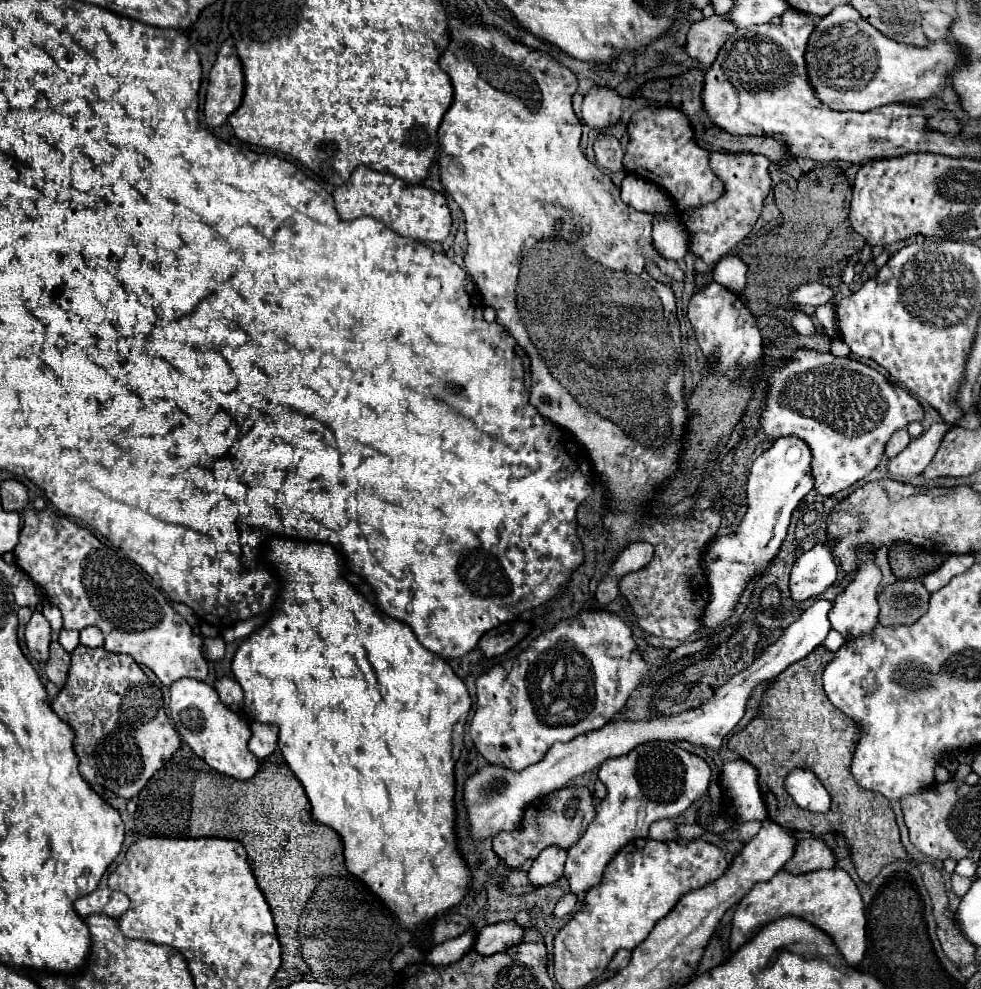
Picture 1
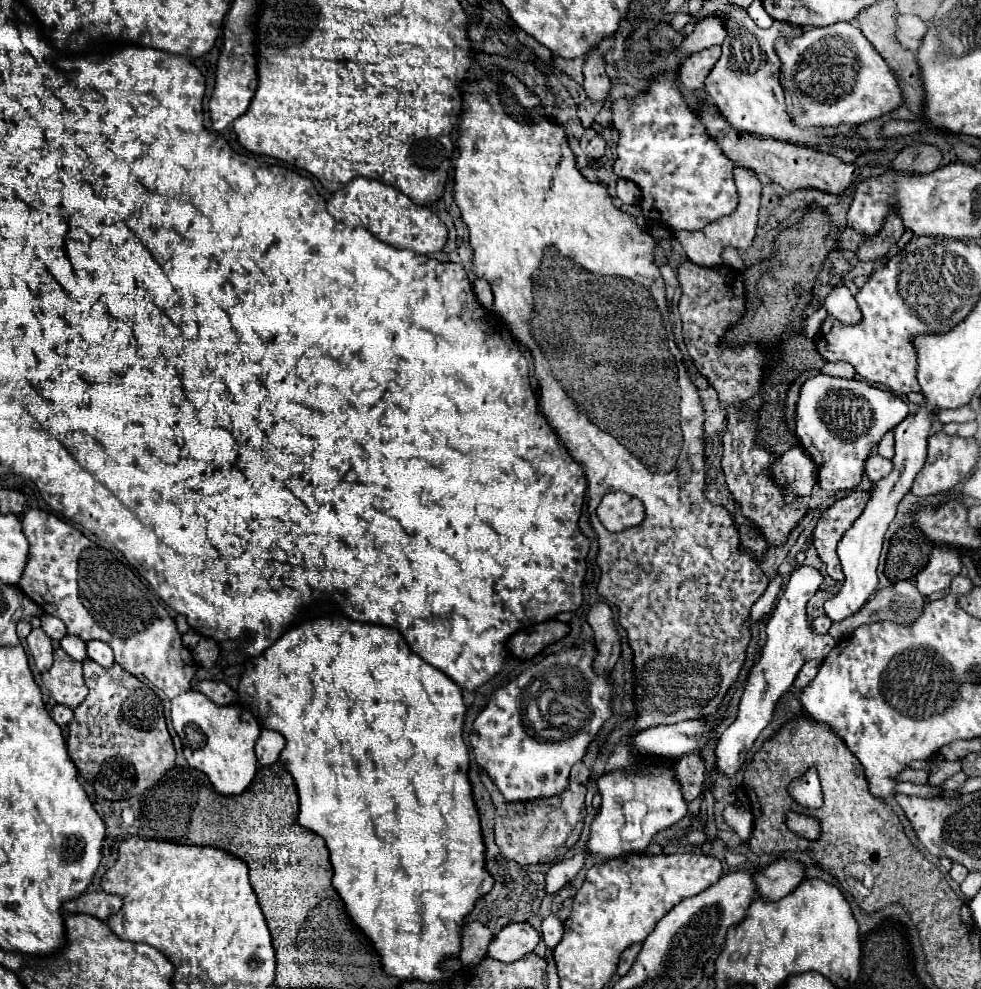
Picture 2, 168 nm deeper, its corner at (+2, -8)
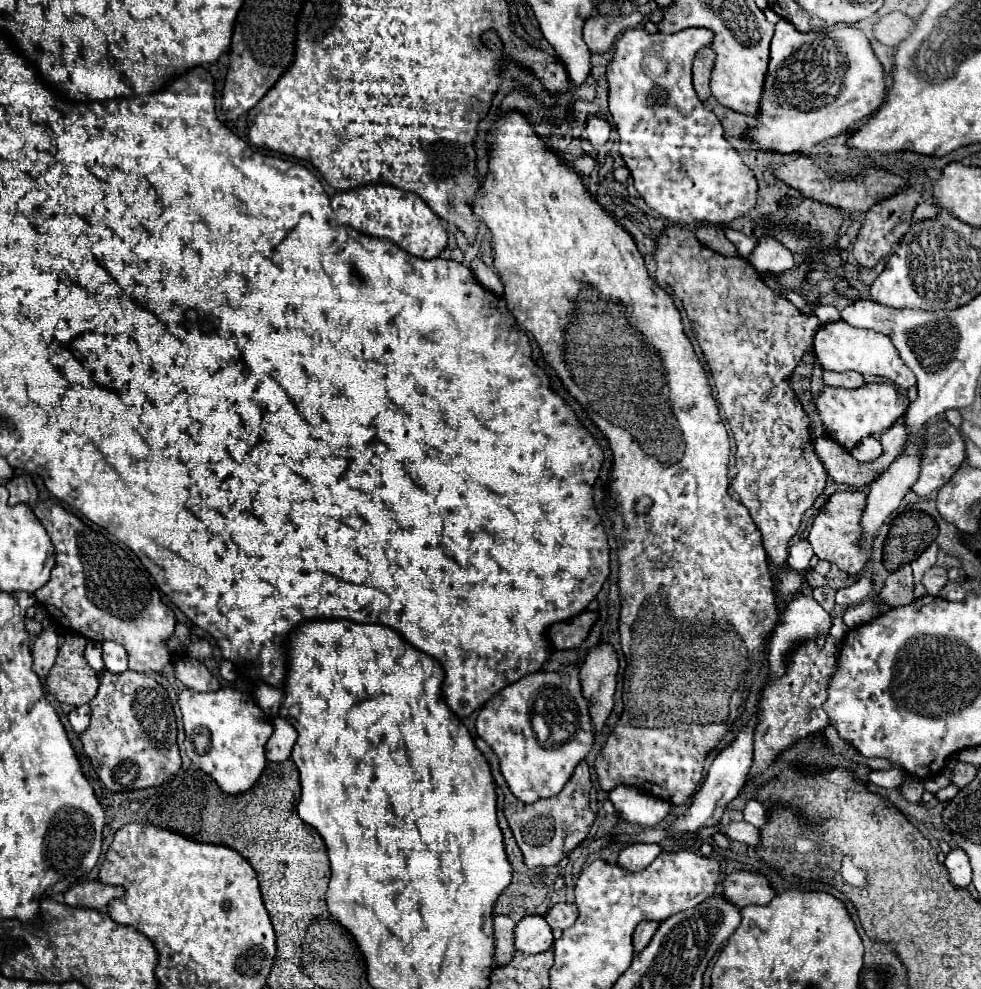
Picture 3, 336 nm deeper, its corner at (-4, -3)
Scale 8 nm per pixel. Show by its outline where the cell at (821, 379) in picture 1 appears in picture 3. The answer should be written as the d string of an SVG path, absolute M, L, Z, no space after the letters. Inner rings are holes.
M864 384L856 390L824 386L824 390L816 398L816 410L824 424L824 434L836 440L848 454L858 446L862 438L878 436L886 432L908 408L908 398L902 396L892 384Z

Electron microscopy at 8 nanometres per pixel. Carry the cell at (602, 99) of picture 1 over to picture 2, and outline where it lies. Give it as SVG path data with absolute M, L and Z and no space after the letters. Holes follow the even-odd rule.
M598 47L588 51L584 59L584 91L592 101L604 101L610 91L610 77L606 75L604 55Z

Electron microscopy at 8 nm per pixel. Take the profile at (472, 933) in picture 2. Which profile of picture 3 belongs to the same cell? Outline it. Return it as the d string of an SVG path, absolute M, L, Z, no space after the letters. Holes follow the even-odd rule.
M494 916L494 960L504 966L514 954L514 922L508 916Z

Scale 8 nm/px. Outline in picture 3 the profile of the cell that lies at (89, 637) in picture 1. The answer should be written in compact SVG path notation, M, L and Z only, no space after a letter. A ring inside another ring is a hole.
M104 642L102 650L104 650L104 664L110 672L128 670L128 656L126 656L124 646L120 646L116 642Z

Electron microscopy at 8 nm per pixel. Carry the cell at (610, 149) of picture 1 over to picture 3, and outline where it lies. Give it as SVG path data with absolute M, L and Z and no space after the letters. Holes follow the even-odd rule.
M588 116L588 128L586 136L592 146L604 146L610 138L610 124L604 118L598 116Z

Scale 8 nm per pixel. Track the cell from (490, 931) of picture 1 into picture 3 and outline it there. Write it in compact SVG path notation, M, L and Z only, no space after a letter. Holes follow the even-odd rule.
M524 916L514 928L514 948L522 954L546 952L552 942L552 930L542 916Z

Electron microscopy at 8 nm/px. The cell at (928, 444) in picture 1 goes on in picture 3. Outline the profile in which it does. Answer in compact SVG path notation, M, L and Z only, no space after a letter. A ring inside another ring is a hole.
M868 436L868 438L860 440L860 446L856 446L852 456L858 462L874 462L876 458L882 456L882 444L874 436Z

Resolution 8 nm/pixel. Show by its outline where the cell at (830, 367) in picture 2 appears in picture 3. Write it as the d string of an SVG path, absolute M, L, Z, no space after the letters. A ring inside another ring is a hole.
M824 370L822 378L824 378L824 384L830 384L830 386L856 388L856 386L864 384L864 376L858 374L858 372L830 372L830 370Z

